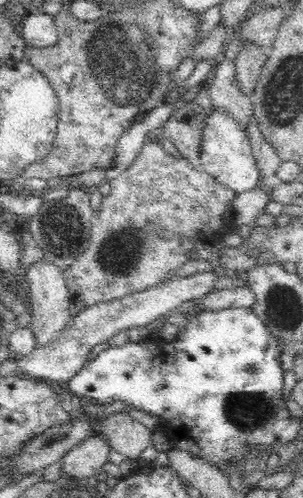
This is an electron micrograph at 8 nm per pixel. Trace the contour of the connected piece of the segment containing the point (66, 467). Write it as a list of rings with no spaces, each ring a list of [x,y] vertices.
[[[100,433],[87,437],[61,457],[62,475],[79,479],[97,476],[102,471],[103,464],[109,462],[110,449]]]

